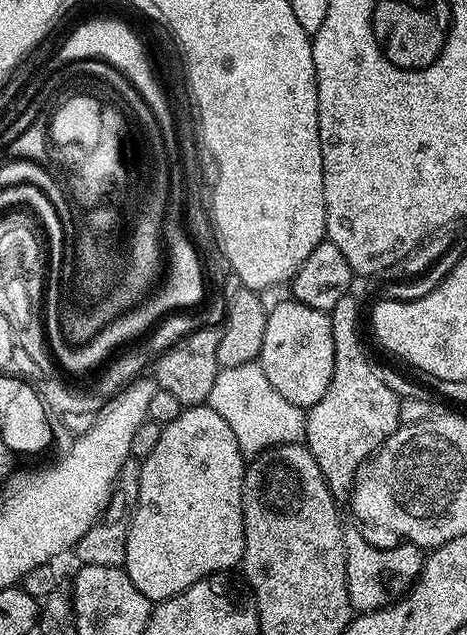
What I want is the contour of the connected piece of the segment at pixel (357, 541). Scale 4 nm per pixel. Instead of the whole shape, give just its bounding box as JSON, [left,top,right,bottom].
[344,526,424,613]

